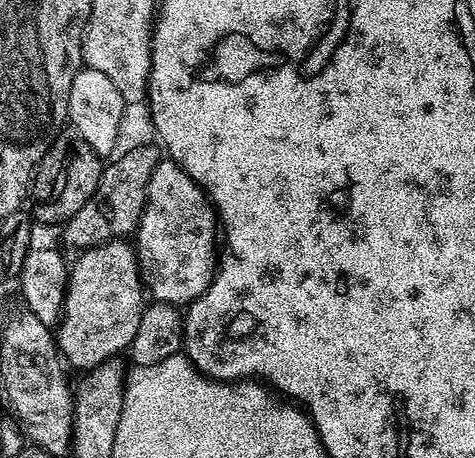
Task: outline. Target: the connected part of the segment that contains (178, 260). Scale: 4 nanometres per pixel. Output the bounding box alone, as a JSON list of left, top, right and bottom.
[136,159,220,306]

